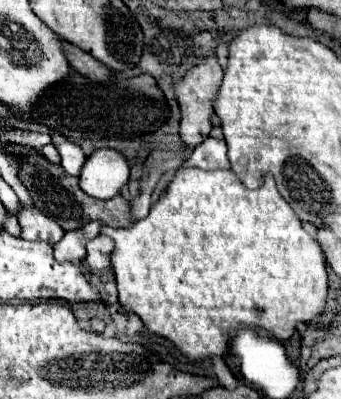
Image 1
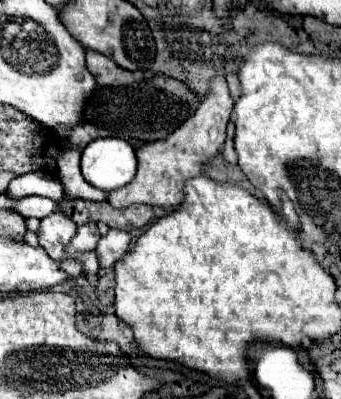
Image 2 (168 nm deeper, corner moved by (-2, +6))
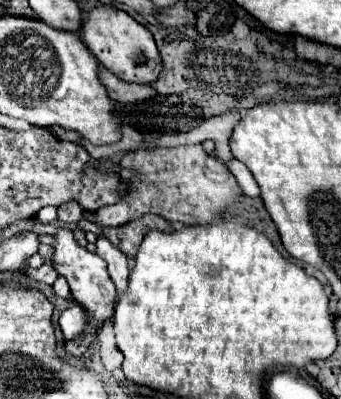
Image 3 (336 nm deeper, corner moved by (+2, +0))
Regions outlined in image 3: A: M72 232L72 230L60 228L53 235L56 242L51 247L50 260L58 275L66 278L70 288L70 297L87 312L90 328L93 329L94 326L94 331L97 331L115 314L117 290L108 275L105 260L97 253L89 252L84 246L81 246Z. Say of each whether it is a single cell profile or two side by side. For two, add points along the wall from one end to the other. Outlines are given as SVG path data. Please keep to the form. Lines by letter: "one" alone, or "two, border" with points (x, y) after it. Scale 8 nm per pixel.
A: one

